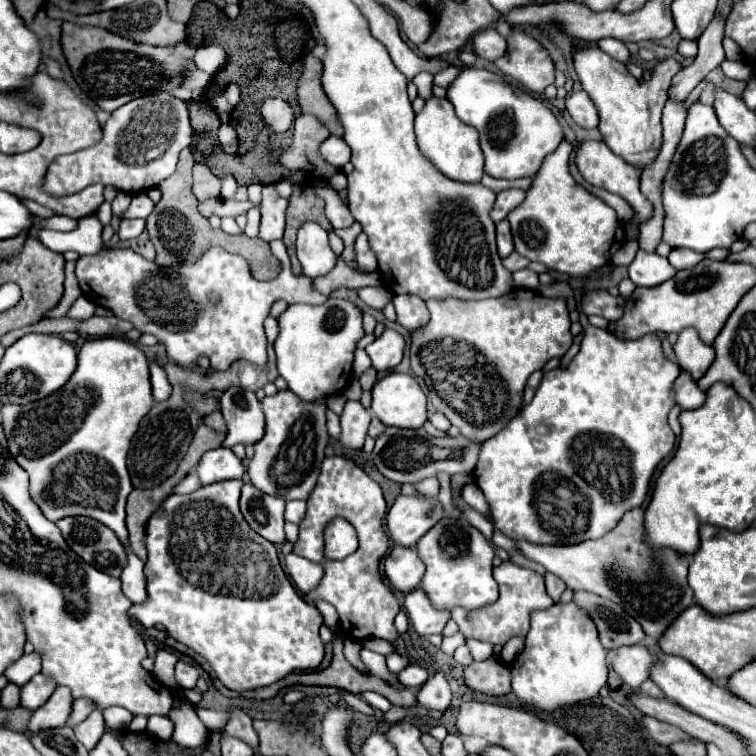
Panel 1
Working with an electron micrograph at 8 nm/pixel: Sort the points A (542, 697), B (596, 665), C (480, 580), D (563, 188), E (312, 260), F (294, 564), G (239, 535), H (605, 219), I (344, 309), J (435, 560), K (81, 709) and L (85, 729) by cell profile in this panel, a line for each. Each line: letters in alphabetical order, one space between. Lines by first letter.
A B
C J
D H
E
F
G
I
K
L

